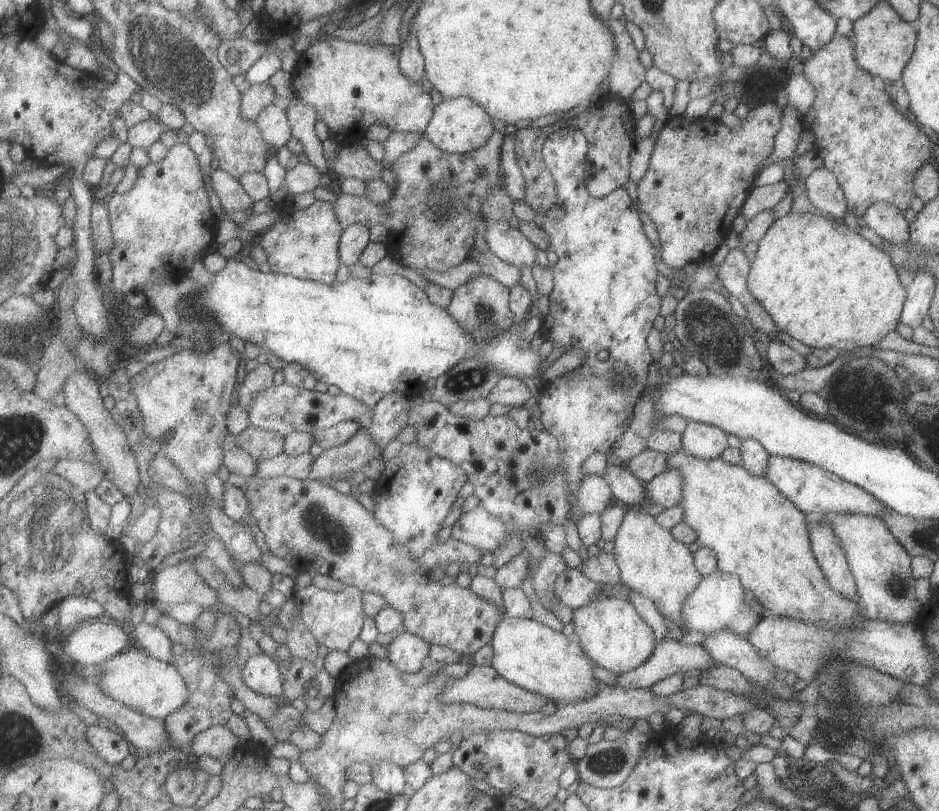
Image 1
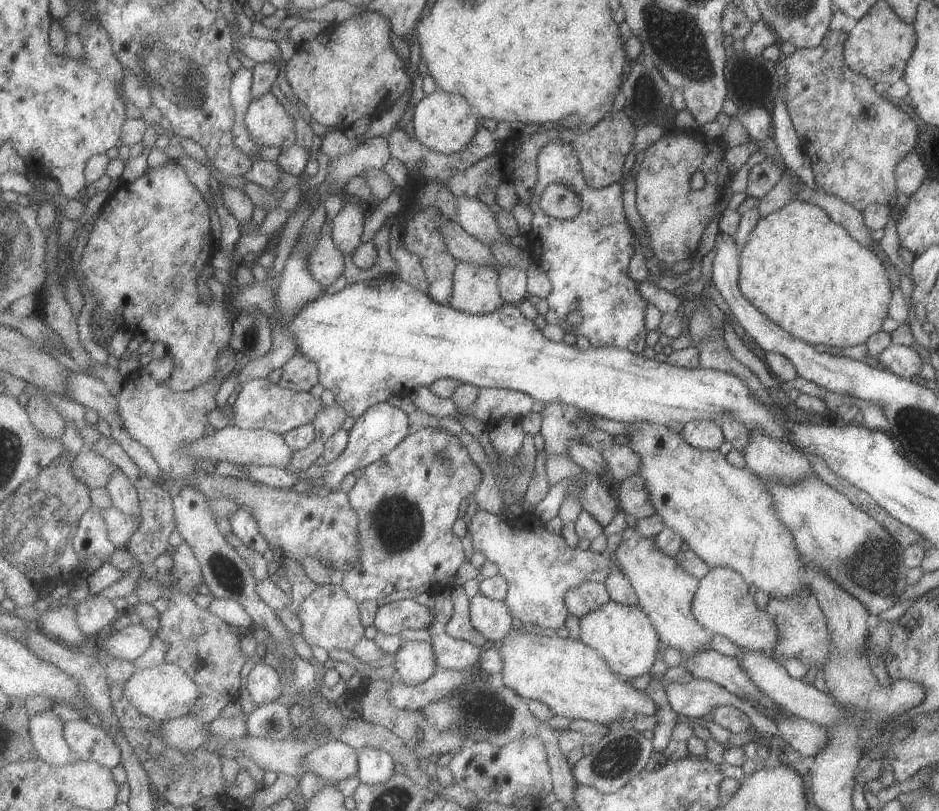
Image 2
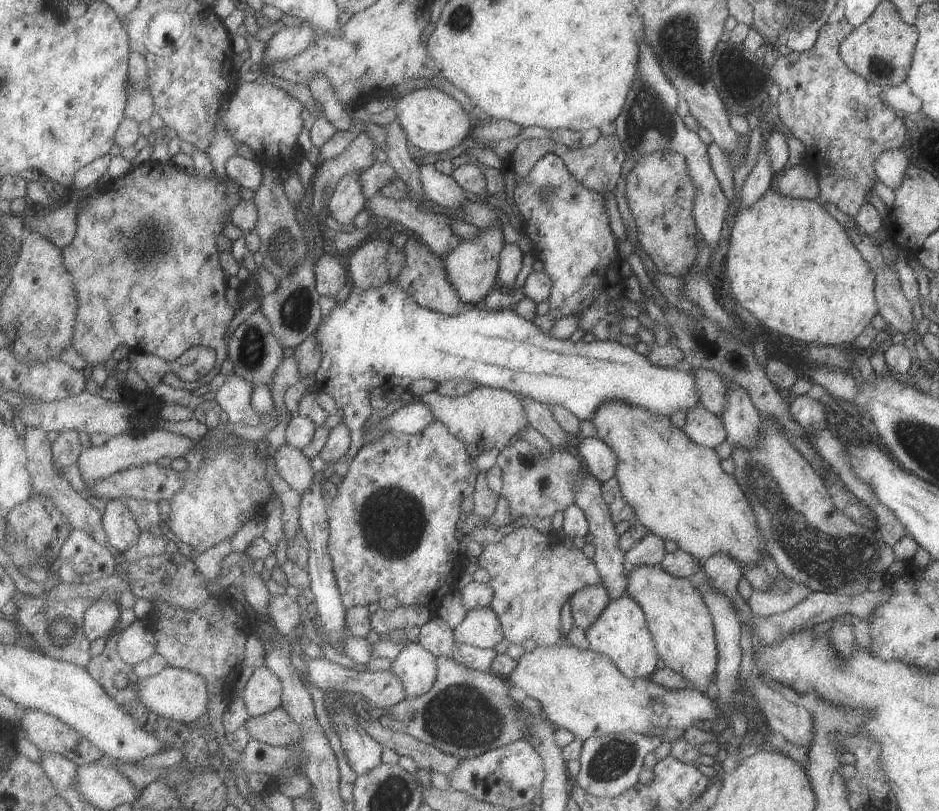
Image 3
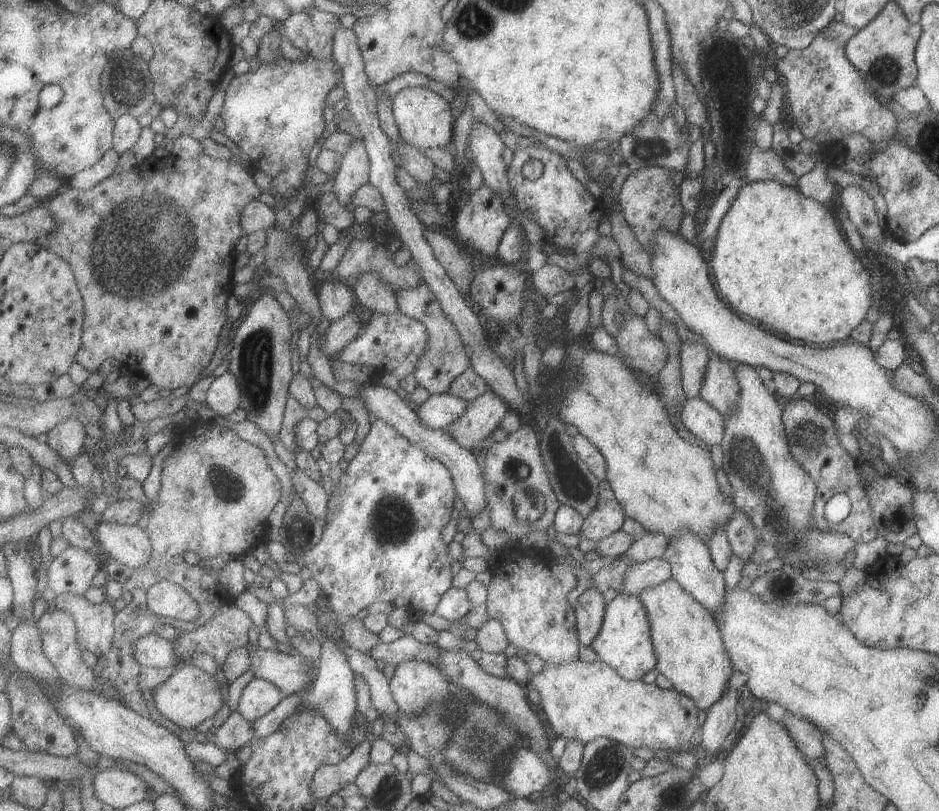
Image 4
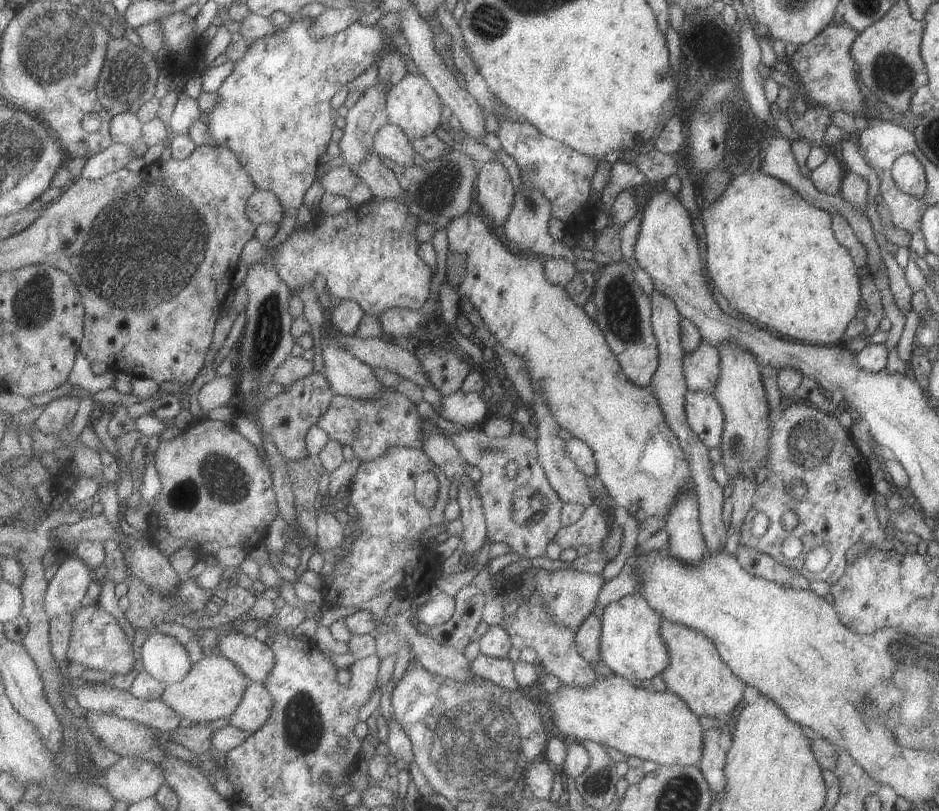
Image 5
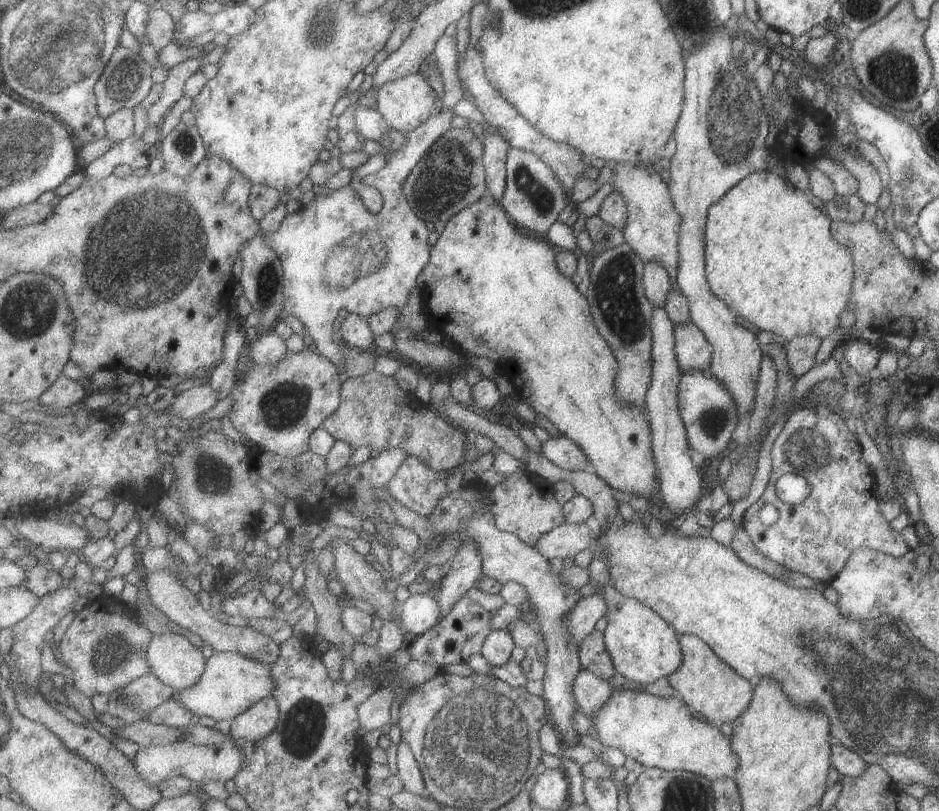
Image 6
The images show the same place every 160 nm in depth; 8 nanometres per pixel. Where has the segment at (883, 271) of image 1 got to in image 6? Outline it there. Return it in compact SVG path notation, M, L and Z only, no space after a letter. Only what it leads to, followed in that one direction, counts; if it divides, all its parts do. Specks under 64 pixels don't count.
M759 171L748 174L739 182L736 182L725 194L706 210L706 225L704 226L704 275L707 279L710 291L723 301L730 311L739 314L748 320L759 331L769 331L783 340L795 337L811 335L817 338L825 338L829 333L838 328L839 314L847 308L851 299L851 285L854 277L854 268L851 254L840 245L830 233L830 218L828 214L809 202L809 195L800 188L787 182L781 175L769 171Z

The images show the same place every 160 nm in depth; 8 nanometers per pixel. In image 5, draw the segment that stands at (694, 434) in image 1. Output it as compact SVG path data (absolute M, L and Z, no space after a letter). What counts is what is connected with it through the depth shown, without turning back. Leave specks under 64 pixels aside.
M687 390L684 397L684 414L687 425L703 446L707 449L720 447L723 412L710 393Z

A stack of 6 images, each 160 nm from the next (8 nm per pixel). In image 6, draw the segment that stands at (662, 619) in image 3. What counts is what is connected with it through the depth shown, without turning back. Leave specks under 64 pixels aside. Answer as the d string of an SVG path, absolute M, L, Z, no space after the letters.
M676 635L681 651L679 668L667 677L678 696L695 714L701 714L713 725L731 724L749 704L752 689L747 679L739 676L695 635Z

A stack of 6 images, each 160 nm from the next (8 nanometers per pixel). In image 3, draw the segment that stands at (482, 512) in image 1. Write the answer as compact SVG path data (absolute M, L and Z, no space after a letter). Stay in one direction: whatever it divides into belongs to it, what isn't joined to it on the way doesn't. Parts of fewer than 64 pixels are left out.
M517 522L514 523L513 528L511 528L511 532L507 533L500 541L487 543L483 546L483 551L479 557L479 565L481 568L485 568L491 573L491 584L496 592L491 606L495 609L495 612L497 612L499 618L501 619L504 628L504 635L509 643L521 645L529 638L535 640L537 647L550 647L553 645L562 645L563 643L567 643L566 636L561 637L559 634L559 612L561 612L561 606L563 606L565 602L569 601L569 598L576 590L579 590L584 586L589 586L590 584L600 584L600 576L592 559L585 557L585 554L583 554L581 549L577 549L573 545L567 548L567 546L563 545L561 540L557 540L557 536L558 535L555 531L541 533L524 522Z

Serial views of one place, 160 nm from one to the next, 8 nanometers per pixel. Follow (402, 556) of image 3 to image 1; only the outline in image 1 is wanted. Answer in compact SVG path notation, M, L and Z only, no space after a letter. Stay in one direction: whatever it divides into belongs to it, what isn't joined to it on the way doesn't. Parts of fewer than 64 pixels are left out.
M416 442L403 446L389 462L376 482L373 498L377 506L375 517L395 533L396 539L405 545L424 571L451 562L479 563L484 552L476 546L449 538L441 544L437 534L443 528L453 504L459 498L461 488L470 482L467 473L449 459L434 455Z

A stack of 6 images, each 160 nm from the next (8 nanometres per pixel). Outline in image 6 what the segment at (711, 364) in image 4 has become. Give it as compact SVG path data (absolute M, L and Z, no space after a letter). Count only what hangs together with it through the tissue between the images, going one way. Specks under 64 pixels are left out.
M691 322L674 327L674 353L683 375L685 371L703 371L709 366L712 348L703 333Z

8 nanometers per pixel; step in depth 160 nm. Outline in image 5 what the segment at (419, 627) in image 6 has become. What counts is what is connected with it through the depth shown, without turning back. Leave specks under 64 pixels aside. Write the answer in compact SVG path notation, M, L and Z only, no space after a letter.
M434 593L431 598L417 608L414 620L418 621L423 629L446 624L456 610L456 598L444 594Z

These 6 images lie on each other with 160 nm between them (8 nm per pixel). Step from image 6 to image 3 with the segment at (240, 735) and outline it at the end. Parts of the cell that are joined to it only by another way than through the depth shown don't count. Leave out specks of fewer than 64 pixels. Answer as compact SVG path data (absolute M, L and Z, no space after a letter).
M267 665L257 667L247 676L242 697L253 717L258 717L282 706L284 686L282 679Z

